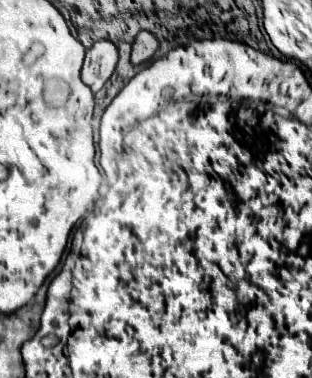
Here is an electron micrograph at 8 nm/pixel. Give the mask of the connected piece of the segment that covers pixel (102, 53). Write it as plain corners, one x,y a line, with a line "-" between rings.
98,40
86,52
82,80
92,88
92,92
98,92
108,82
108,78
114,74
116,66
118,66
116,44
110,40

